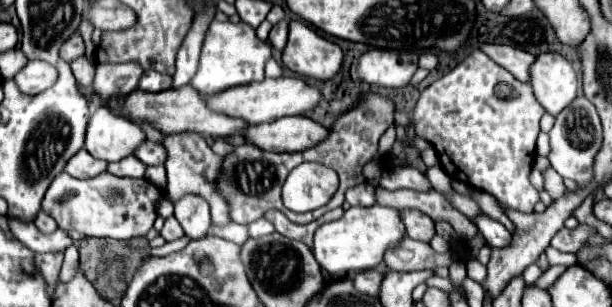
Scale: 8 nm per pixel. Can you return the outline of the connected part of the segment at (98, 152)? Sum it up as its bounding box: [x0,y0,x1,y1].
[85,106,145,162]

